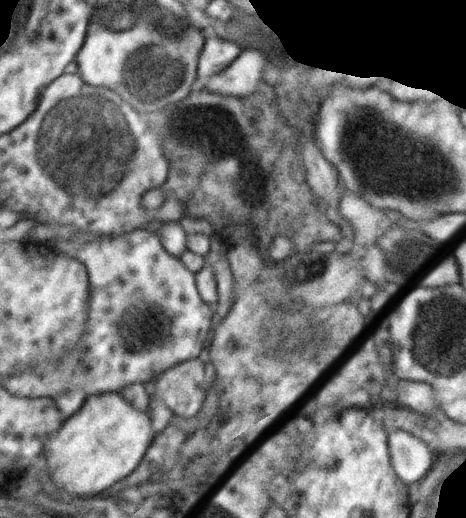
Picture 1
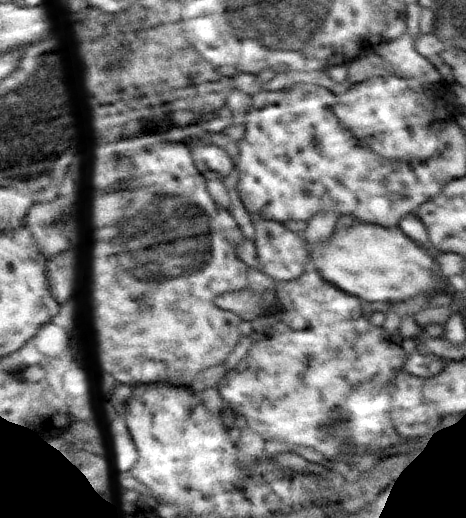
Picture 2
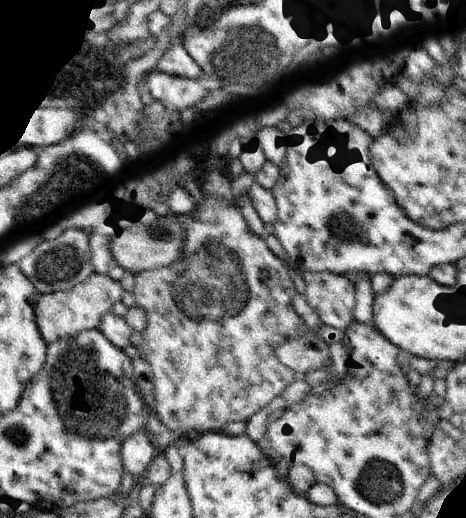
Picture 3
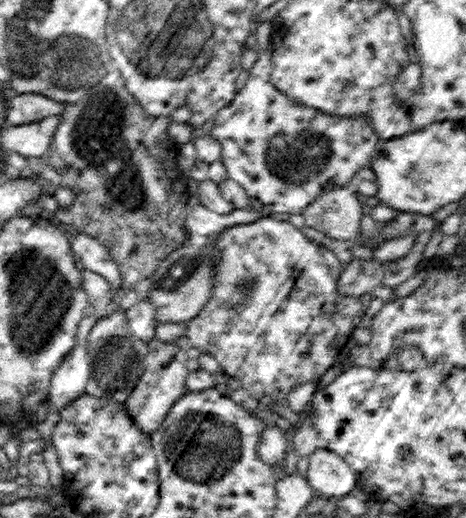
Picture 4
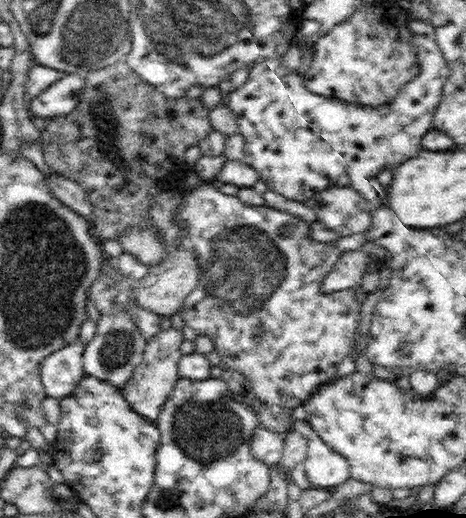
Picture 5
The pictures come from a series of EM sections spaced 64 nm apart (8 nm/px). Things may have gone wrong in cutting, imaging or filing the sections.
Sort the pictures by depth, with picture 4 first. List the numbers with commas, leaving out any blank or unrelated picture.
4, 1, 3, 5, 2

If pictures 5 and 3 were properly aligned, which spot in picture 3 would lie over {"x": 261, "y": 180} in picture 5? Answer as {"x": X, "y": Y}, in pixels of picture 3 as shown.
{"x": 276, "y": 221}

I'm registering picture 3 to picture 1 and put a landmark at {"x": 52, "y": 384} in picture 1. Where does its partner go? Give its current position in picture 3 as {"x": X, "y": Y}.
{"x": 451, "y": 250}

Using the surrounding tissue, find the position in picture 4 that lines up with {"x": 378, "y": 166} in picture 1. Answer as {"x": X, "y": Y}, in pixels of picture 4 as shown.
{"x": 49, "y": 290}

